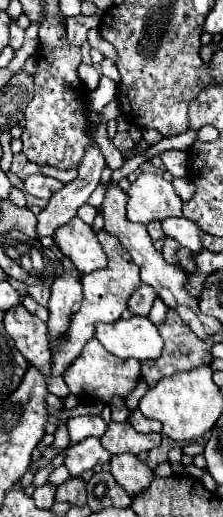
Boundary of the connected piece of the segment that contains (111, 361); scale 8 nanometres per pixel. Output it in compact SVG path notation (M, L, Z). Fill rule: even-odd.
M91 339L83 347L81 355L67 367L67 371L63 373L63 379L75 397L99 399L103 403L109 403L113 395L127 397L135 389L139 375L141 375L141 363L137 359L119 359L111 355L97 339Z

